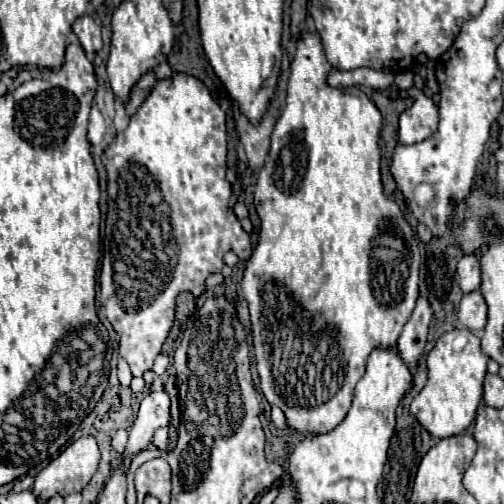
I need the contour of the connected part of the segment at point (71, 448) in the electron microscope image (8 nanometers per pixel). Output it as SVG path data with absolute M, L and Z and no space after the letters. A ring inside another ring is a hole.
M80 437L76 439L74 443L70 443L56 459L52 459L38 475L36 475L36 481L34 481L34 487L32 487L32 493L38 497L40 503L46 503L52 495L70 495L70 493L78 493L82 491L88 481L92 479L94 471L98 469L98 461L100 461L100 451L98 451L98 445L96 445L96 439L90 439L88 437Z

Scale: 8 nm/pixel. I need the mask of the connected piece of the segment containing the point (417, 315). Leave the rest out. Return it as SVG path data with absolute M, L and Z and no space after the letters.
M418 297L416 307L408 319L408 323L404 325L400 339L398 339L398 349L402 359L406 359L406 363L410 365L412 373L416 371L418 365L418 355L424 349L426 343L426 335L428 335L428 323L432 319L432 307L430 301L426 297Z

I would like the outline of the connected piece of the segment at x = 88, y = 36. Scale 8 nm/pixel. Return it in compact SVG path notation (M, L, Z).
M84 15L74 23L74 33L78 35L84 51L88 57L92 57L96 51L102 49L102 39L100 39L100 27L92 21L92 17Z

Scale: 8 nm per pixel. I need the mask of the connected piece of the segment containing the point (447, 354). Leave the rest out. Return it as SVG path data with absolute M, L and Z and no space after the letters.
M454 329L444 333L434 349L428 353L428 381L424 389L410 403L410 413L434 437L444 439L464 433L474 421L476 409L482 401L482 379L486 375L488 357L480 347L476 333L468 329Z

